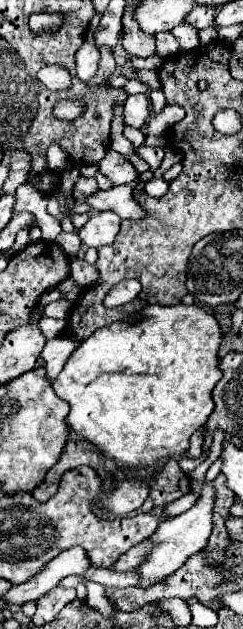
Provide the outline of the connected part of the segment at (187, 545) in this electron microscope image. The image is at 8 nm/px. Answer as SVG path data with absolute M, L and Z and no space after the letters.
M192 482L192 492L198 494L196 504L188 512L184 512L184 514L180 514L176 518L166 520L164 524L160 524L158 530L154 532L152 540L156 542L156 548L144 560L144 564L140 564L140 572L142 572L144 586L150 586L150 584L154 584L158 580L168 578L192 554L200 552L208 544L208 536L212 532L212 514L214 514L214 502L216 502L216 488L214 488L212 482Z

